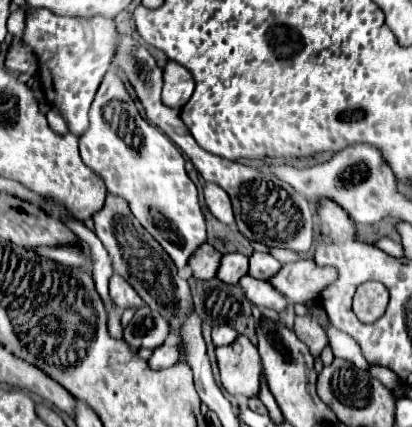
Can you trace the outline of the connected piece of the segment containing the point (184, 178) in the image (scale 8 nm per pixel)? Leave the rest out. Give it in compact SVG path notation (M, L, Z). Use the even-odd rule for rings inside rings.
M114 68L106 72L88 116L90 126L80 136L80 156L84 164L90 166L98 176L102 176L110 194L120 196L128 202L130 212L136 216L136 220L158 240L158 244L162 244L174 264L178 268L184 268L190 254L206 242L206 224L198 204L196 186L184 170L182 152L170 142L168 136L150 126L138 114L132 98L124 88L124 82L118 76L118 70ZM128 126L138 128L138 132L142 134L142 144L138 150L128 146L118 134L118 130L126 130ZM158 222L170 222L178 230L178 234L174 234L174 242L162 236Z

